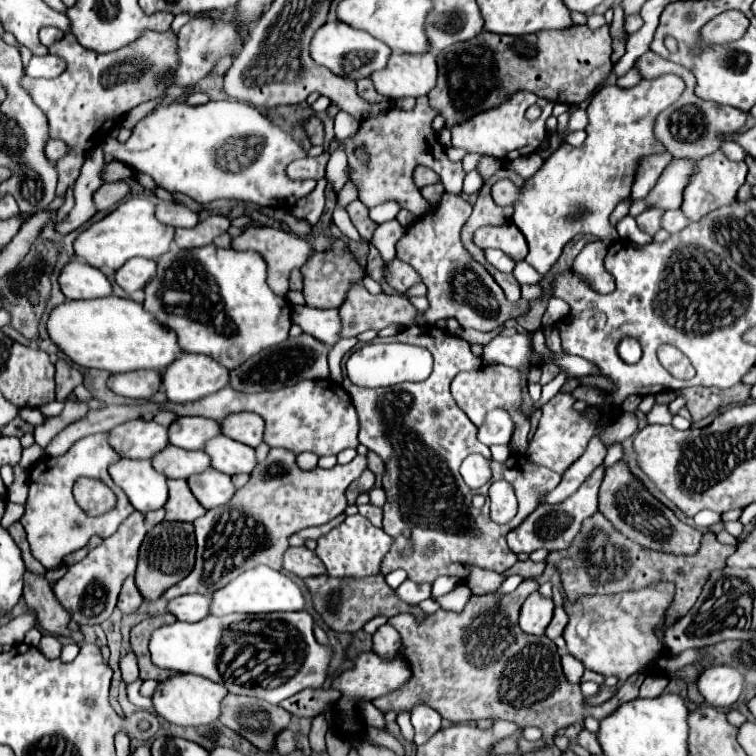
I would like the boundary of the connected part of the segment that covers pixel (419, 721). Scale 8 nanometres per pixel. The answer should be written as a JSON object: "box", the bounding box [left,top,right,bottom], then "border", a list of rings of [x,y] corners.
{"box":[411,705,441,745],"border":[[[417,705],[411,709],[411,725],[415,729],[415,745],[423,745],[435,731],[441,729],[441,715],[429,705]]]}

